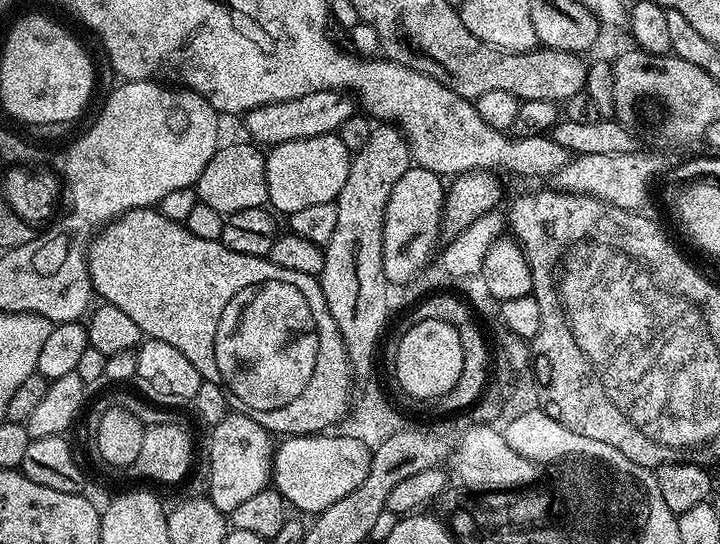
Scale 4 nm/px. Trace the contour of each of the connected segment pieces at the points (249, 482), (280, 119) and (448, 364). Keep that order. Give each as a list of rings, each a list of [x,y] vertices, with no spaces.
[[[232,412],[222,422],[211,425],[210,435],[210,490],[207,499],[225,514],[246,502],[258,490],[269,487],[272,480],[272,458],[274,440],[267,430],[254,418],[243,416],[241,412]]]
[[[331,88],[318,90],[314,94],[302,94],[302,98],[294,98],[286,102],[274,102],[261,108],[250,110],[243,117],[248,132],[257,145],[275,146],[282,142],[290,142],[298,138],[314,138],[339,133],[342,122],[346,122],[357,111],[358,104],[351,100],[344,90]]]
[[[450,322],[408,324],[396,344],[396,380],[400,388],[417,402],[436,400],[454,387],[462,375],[462,340],[459,330]]]

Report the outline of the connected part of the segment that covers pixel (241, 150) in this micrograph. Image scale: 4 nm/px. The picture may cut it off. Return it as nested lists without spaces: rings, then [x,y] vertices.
[[[225,143],[217,148],[210,162],[206,162],[206,170],[202,170],[194,185],[197,201],[218,210],[225,217],[238,210],[262,208],[268,204],[265,153],[255,143],[247,143]]]

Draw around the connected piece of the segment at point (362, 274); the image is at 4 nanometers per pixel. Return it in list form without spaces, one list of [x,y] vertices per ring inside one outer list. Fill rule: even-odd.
[[[394,124],[377,125],[366,146],[353,155],[350,174],[347,175],[346,183],[342,186],[335,201],[338,206],[337,225],[330,242],[323,247],[323,266],[318,279],[331,316],[342,334],[348,358],[356,366],[371,362],[388,318],[390,285],[385,278],[384,255],[382,254],[385,212],[395,183],[411,166],[411,147],[408,145],[407,137],[403,131]]]

